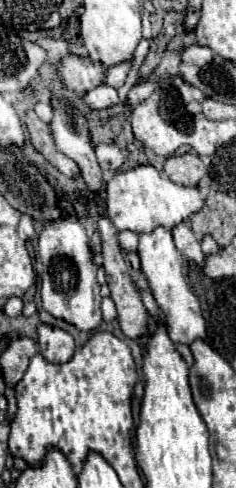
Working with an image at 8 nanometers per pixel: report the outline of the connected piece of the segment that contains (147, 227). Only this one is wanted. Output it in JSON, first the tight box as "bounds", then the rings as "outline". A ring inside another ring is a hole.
{"bounds":[106,164,204,234],"outline":[[[150,164],[130,168],[126,172],[118,172],[106,188],[108,214],[112,214],[112,222],[116,222],[118,230],[132,230],[136,234],[152,232],[156,226],[164,226],[172,230],[180,222],[188,220],[192,214],[204,208],[204,198],[198,186],[182,186],[174,184],[164,172],[156,170]]]}

